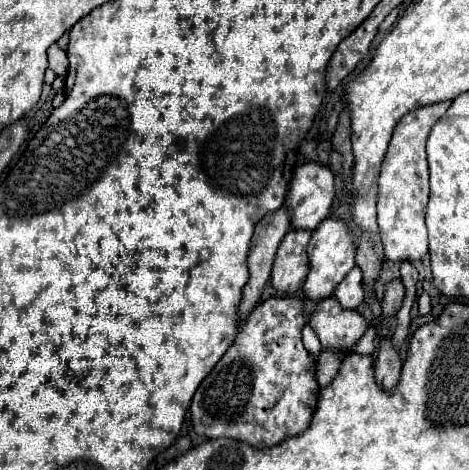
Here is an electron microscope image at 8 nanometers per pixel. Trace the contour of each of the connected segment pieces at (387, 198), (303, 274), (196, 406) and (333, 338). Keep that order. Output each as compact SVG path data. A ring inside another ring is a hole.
M451 100L421 106L401 118L401 122L393 130L393 138L381 164L379 176L379 194L377 194L377 224L385 250L385 258L389 262L401 260L421 260L429 252L429 238L425 226L425 208L429 198L429 168L427 168L427 152L425 142L433 124L447 112Z
M291 230L279 244L271 284L281 294L295 294L307 280L309 274L309 258L307 258L307 244L311 232L309 230Z
M273 296L257 304L245 318L243 328L237 334L231 348L223 354L217 366L197 388L191 404L193 430L207 438L233 438L247 442L255 448L275 446L283 438L305 432L317 408L319 384L315 378L315 356L311 356L301 342L303 326L305 326L305 302L299 296L297 298Z
M335 296L317 302L309 326L317 332L323 348L339 348L349 354L355 342L369 328L367 320L357 310L347 310Z

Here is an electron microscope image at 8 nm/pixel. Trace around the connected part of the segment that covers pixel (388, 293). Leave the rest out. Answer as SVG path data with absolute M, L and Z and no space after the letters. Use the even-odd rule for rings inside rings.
M401 278L391 280L385 286L385 296L381 300L381 314L383 314L383 318L393 318L399 312L401 304L403 304L403 298L405 298L405 286L403 286Z

